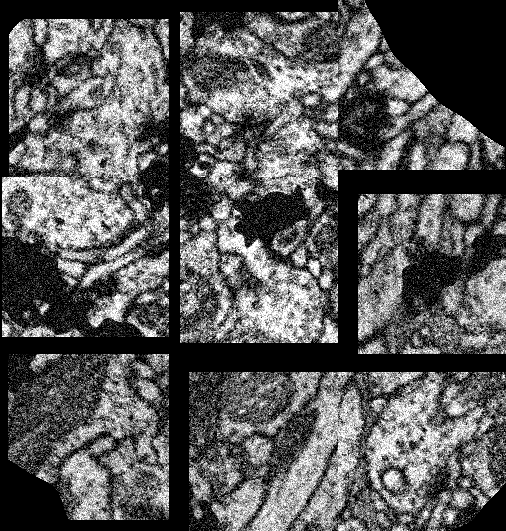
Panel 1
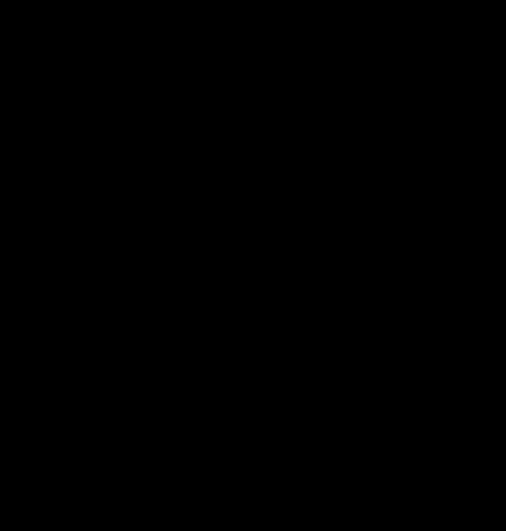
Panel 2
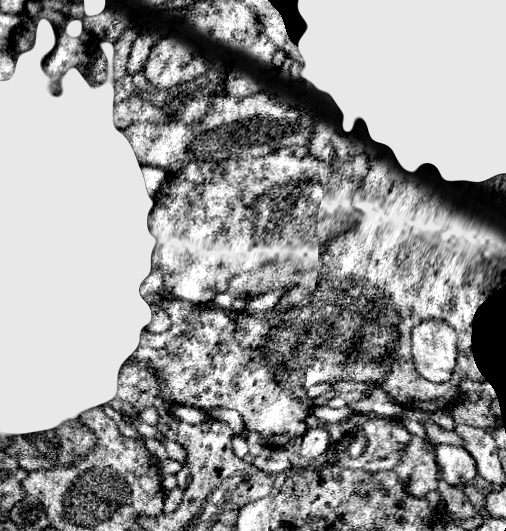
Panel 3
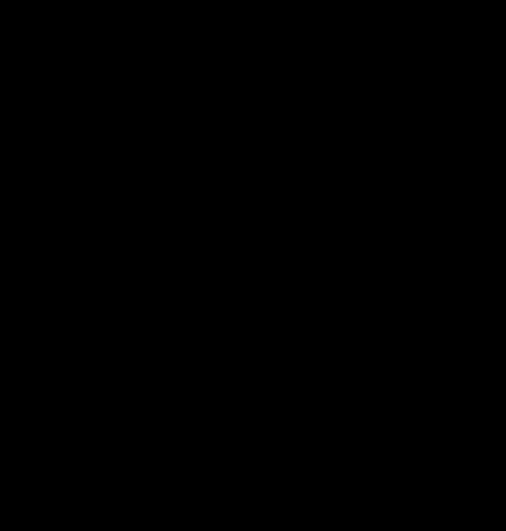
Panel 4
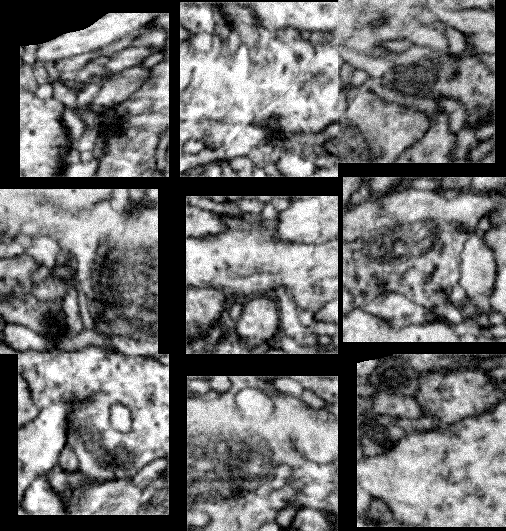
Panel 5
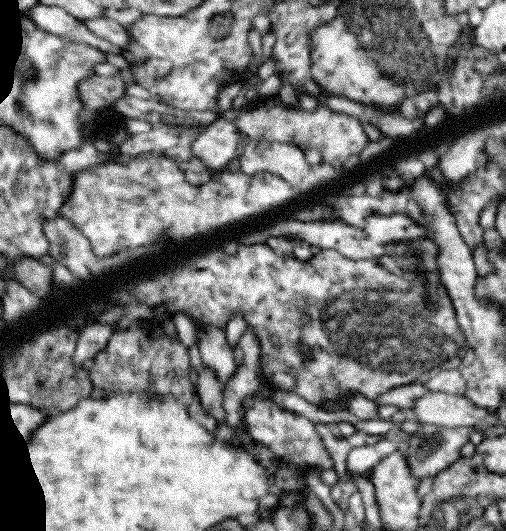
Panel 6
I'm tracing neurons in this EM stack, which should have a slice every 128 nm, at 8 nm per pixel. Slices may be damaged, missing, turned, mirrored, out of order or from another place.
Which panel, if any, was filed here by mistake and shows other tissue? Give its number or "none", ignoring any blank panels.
none

